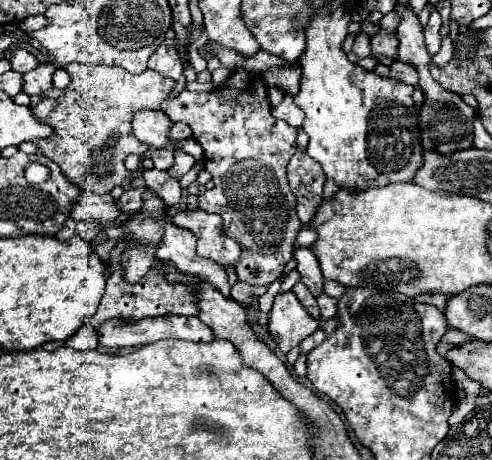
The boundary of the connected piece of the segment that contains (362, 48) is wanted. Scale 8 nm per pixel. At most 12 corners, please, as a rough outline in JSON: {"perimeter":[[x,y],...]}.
{"perimeter":[[359,34],[353,42],[357,58],[371,56],[369,36]]}

